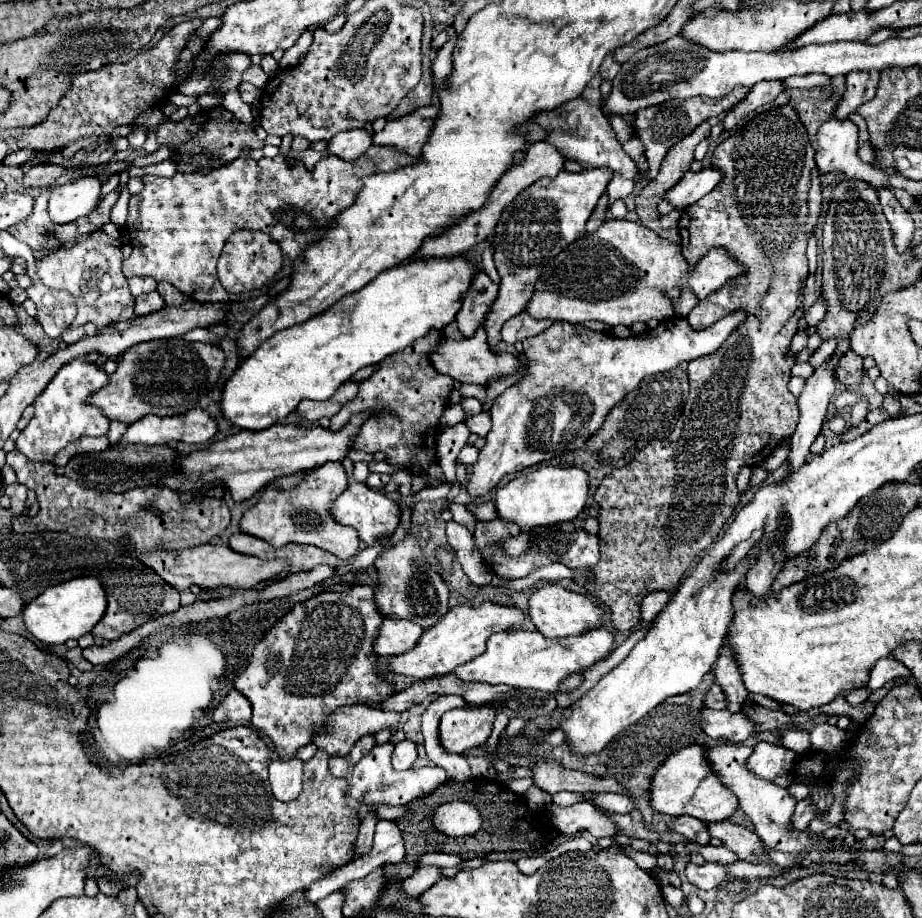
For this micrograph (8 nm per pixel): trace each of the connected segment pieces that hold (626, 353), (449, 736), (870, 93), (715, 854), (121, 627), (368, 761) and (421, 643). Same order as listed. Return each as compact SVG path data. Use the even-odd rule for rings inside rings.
M739 310L697 332L685 318L675 318L661 322L653 328L653 332L631 338L617 338L613 334L593 332L585 326L553 322L541 334L523 340L529 362L527 374L519 384L507 388L495 398L489 412L493 428L485 438L485 446L479 450L477 462L473 464L467 492L481 498L507 474L515 474L523 468L579 450L601 428L609 410L625 394L637 388L645 376L653 376L675 368L681 362L713 354L743 320L745 312ZM587 368L593 368L593 372ZM565 392L573 392L571 406L563 398ZM555 412L571 412L567 430L553 432Z
M465 704L463 708L453 708L453 710L445 712L445 716L441 718L441 744L443 744L443 748L453 754L463 754L469 748L483 744L491 736L495 716L497 716L495 708L479 708L479 706L469 706L469 704Z
M849 72L847 78L847 90L837 104L835 118L847 118L855 112L857 106L871 100L877 92L879 84L879 72Z
M687 844L687 850L699 852L706 862L720 863L723 865L732 864L739 860L737 855L724 846L715 847L712 845L697 846L697 844Z
M121 556L119 566L113 568L115 574L99 576L101 584L107 592L107 612L99 620L99 624L91 630L93 636L101 636L105 640L117 640L123 634L133 630L133 616L165 616L177 612L179 608L179 592L173 590L165 580L161 580L153 570L143 566L139 560Z
M385 742L385 744L375 744L373 750L369 754L363 756L363 760L359 760L353 766L351 778L349 778L349 792L353 798L365 802L365 804L389 804L389 806L401 806L401 804L409 804L415 798L427 796L431 794L439 784L443 784L447 780L447 774L443 768L439 766L429 766L429 768L411 768L405 772L397 772L391 766L391 754L393 754L393 744Z
M483 602L481 606L469 606L469 604L457 604L455 608L449 608L449 612L431 628L427 628L421 634L421 640L417 640L415 648L409 652L401 652L397 656L391 656L389 660L389 672L413 676L413 678L433 678L453 672L457 666L473 660L485 650L487 638L493 632L519 628L523 622L523 612L519 608L507 608L493 602Z

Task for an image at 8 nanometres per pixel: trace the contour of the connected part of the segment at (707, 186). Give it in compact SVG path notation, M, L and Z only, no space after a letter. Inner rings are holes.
M707 166L699 172L687 172L683 176L683 180L665 194L665 200L673 202L675 210L681 212L689 204L697 202L707 192L711 192L721 180L723 180L723 172L719 168L713 168L713 166Z

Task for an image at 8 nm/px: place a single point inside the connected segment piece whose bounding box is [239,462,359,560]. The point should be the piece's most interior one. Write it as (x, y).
(299, 514)

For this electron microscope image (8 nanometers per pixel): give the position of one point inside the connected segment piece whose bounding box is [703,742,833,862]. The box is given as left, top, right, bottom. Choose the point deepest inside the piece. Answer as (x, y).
(769, 807)

